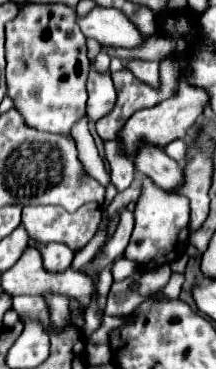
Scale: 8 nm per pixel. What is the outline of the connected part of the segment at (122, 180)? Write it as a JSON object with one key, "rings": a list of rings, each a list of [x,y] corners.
{"rings":[[[118,139],[106,143],[106,157],[110,161],[110,177],[112,177],[114,187],[118,191],[128,189],[130,183],[132,183],[132,179],[134,179],[136,167],[134,167],[134,161],[132,159],[128,159],[126,155],[120,153]]]}

